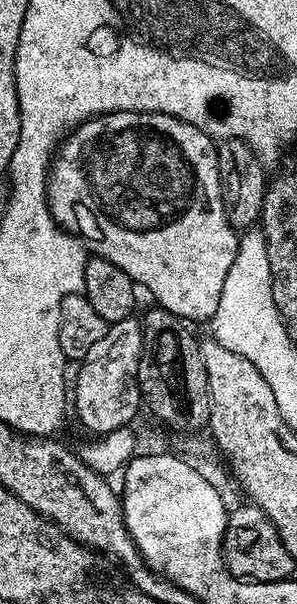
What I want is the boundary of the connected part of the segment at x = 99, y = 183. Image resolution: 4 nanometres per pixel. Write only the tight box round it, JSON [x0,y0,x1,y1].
[48,111,240,321]

